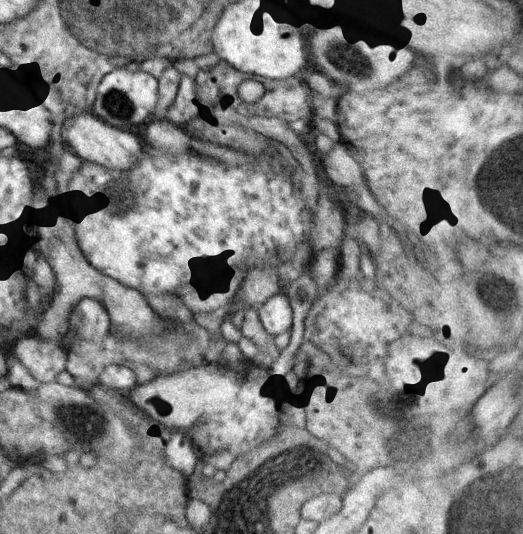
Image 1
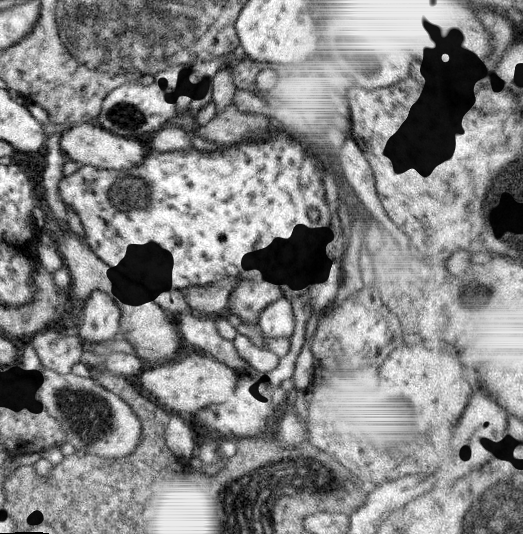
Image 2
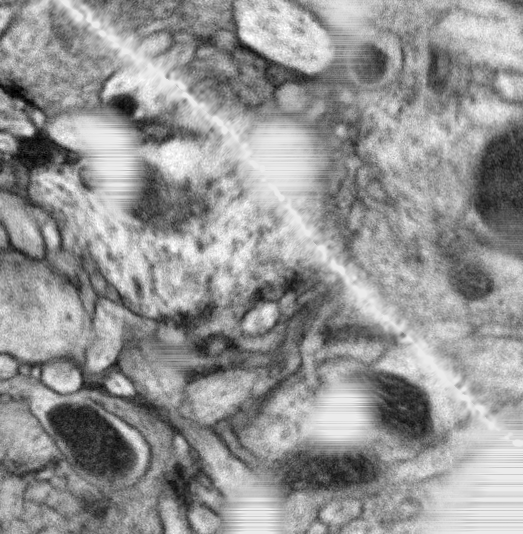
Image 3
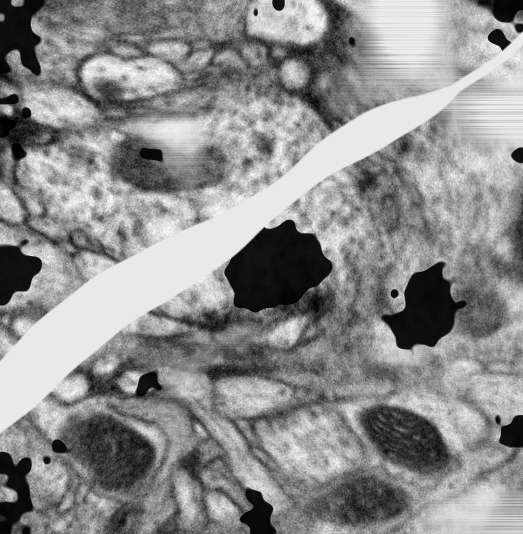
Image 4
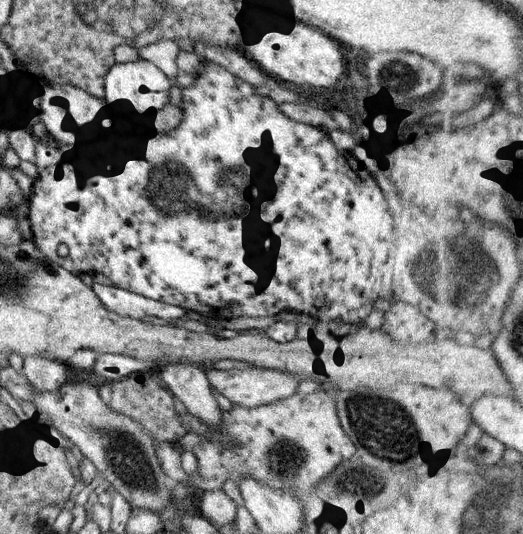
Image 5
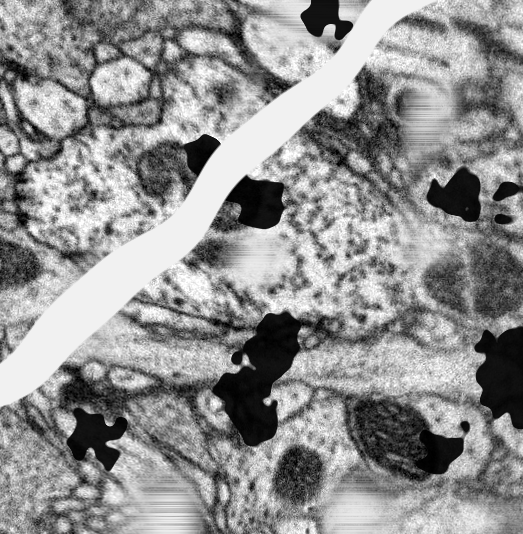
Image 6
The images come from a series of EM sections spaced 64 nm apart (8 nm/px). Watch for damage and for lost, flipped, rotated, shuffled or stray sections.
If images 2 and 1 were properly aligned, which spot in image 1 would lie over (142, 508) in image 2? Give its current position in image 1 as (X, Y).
(147, 526)

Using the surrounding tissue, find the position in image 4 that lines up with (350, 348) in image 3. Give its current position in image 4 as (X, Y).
(363, 387)

